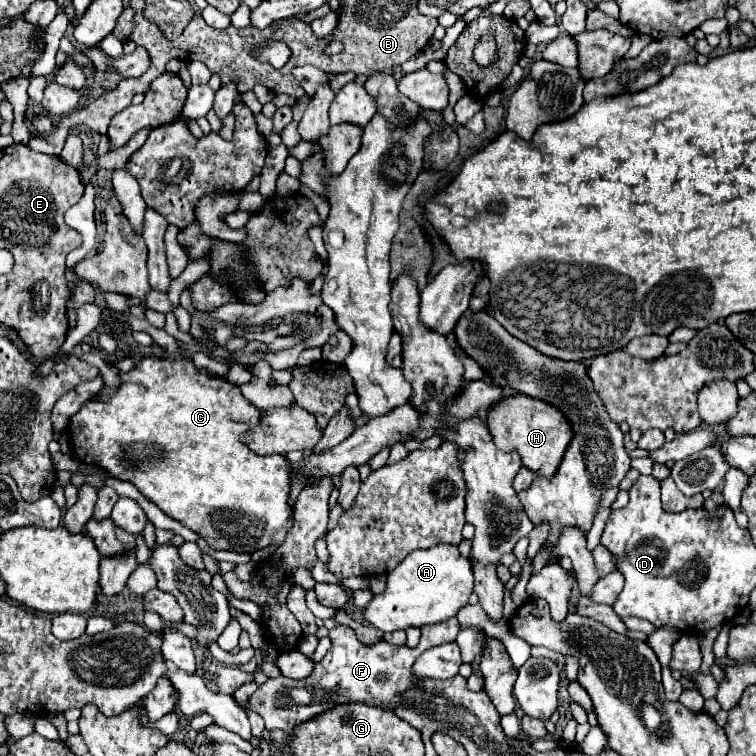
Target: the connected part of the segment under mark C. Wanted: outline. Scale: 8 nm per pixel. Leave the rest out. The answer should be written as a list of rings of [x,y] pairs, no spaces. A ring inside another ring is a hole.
[[[151,355],[151,357],[141,359],[129,373],[121,373],[121,385],[117,389],[103,387],[95,397],[91,397],[91,401],[87,401],[87,405],[83,405],[71,417],[67,431],[71,435],[74,453],[79,457],[79,460],[83,459],[85,463],[95,463],[101,469],[109,471],[111,477],[133,483],[165,515],[169,515],[171,519],[183,523],[187,529],[195,531],[199,537],[203,537],[213,551],[223,549],[223,551],[237,551],[237,553],[253,553],[253,551],[263,549],[267,545],[281,545],[283,539],[285,539],[287,529],[291,527],[291,507],[287,503],[287,495],[289,495],[289,489],[291,489],[291,473],[289,473],[289,465],[287,465],[285,457],[275,457],[275,455],[259,457],[259,455],[251,453],[251,449],[247,449],[247,445],[243,445],[239,441],[239,433],[251,429],[251,425],[255,425],[255,421],[259,421],[259,409],[253,407],[241,395],[241,391],[235,385],[225,383],[219,377],[199,373],[193,367],[191,359],[173,359],[173,357],[155,357],[155,355]]]

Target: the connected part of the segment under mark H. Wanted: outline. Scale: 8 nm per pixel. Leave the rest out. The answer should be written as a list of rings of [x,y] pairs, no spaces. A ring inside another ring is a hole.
[[[507,395],[493,403],[491,413],[487,413],[487,427],[499,449],[517,451],[521,455],[521,463],[543,477],[551,477],[551,473],[555,473],[559,457],[563,457],[563,449],[567,449],[567,441],[571,441],[571,425],[567,425],[563,413],[545,401],[531,399],[527,395]]]

